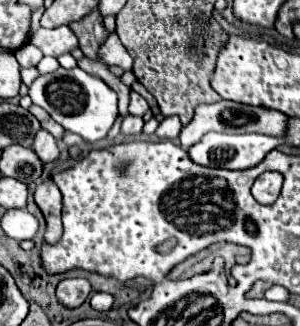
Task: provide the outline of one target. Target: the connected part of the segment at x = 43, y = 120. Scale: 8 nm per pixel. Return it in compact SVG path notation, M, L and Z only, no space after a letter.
M32 105L30 109L28 109L38 121L40 121L40 125L42 125L42 129L46 129L48 133L52 133L56 139L62 139L62 135L64 135L64 129L42 109L42 107L38 107L38 105Z

